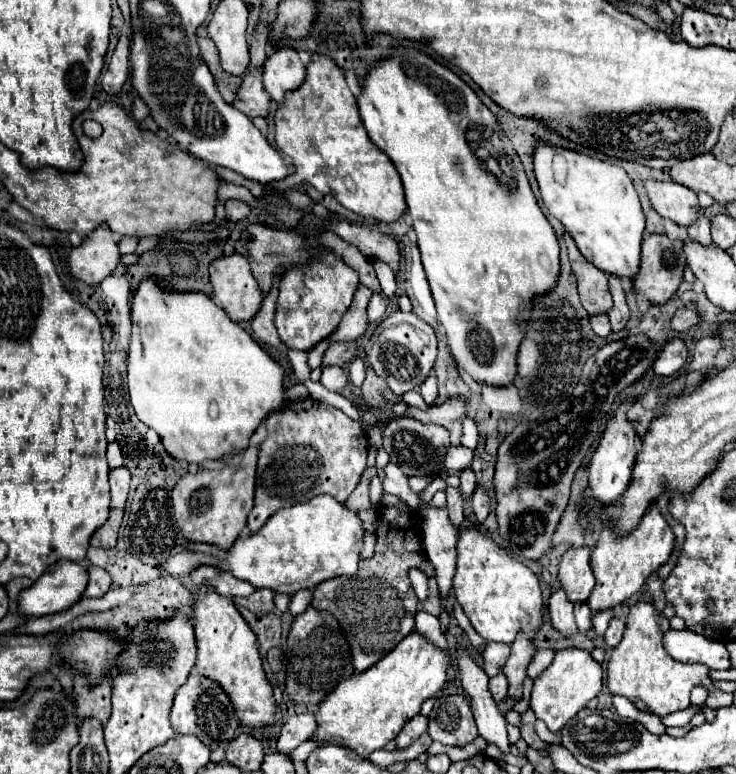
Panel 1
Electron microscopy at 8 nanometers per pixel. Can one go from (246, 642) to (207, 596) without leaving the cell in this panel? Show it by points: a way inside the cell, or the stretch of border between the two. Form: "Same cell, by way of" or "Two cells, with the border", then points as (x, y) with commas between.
Same cell, by way of (240, 627)

